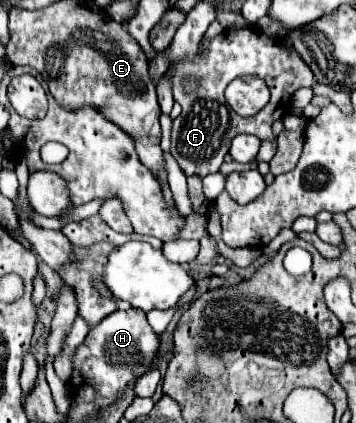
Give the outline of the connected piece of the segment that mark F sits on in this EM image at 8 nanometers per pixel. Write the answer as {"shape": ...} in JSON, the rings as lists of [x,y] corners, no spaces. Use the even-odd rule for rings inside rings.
{"shape":[[[258,27],[226,29],[224,33],[208,41],[206,55],[204,55],[204,45],[200,43],[200,49],[194,59],[176,61],[168,73],[172,81],[174,101],[182,105],[182,113],[180,117],[174,119],[172,125],[170,153],[186,175],[202,175],[202,177],[220,169],[220,165],[224,163],[224,155],[230,149],[230,141],[236,135],[248,133],[260,139],[274,139],[272,123],[282,119],[290,111],[290,99],[294,91],[298,91],[300,87],[312,87],[314,83],[312,69],[306,65],[306,61],[294,49],[288,49],[284,41],[268,37]],[[188,75],[200,79],[200,89],[196,91],[196,95],[186,95],[182,89],[182,81]],[[242,75],[262,77],[272,91],[266,109],[262,109],[254,117],[238,117],[234,111],[230,111],[224,99],[226,85]]]}

